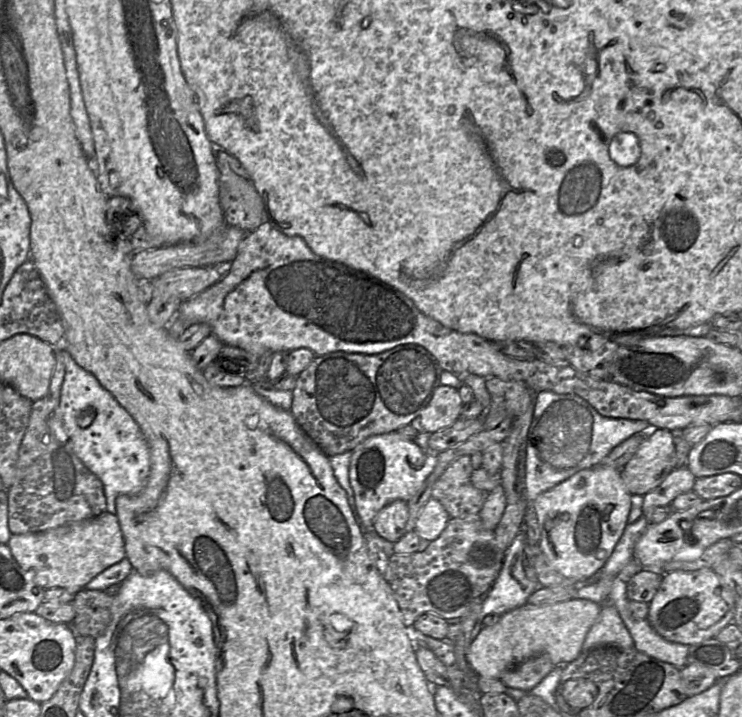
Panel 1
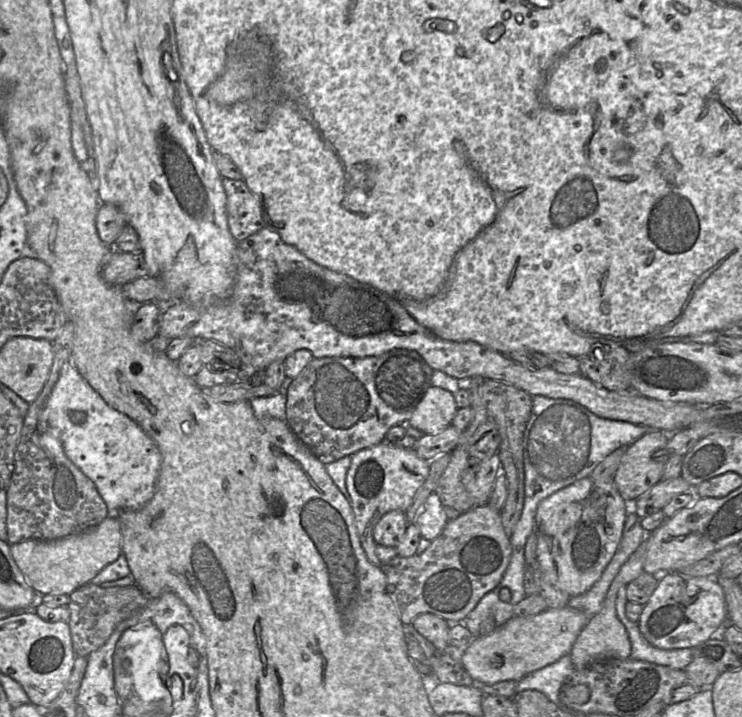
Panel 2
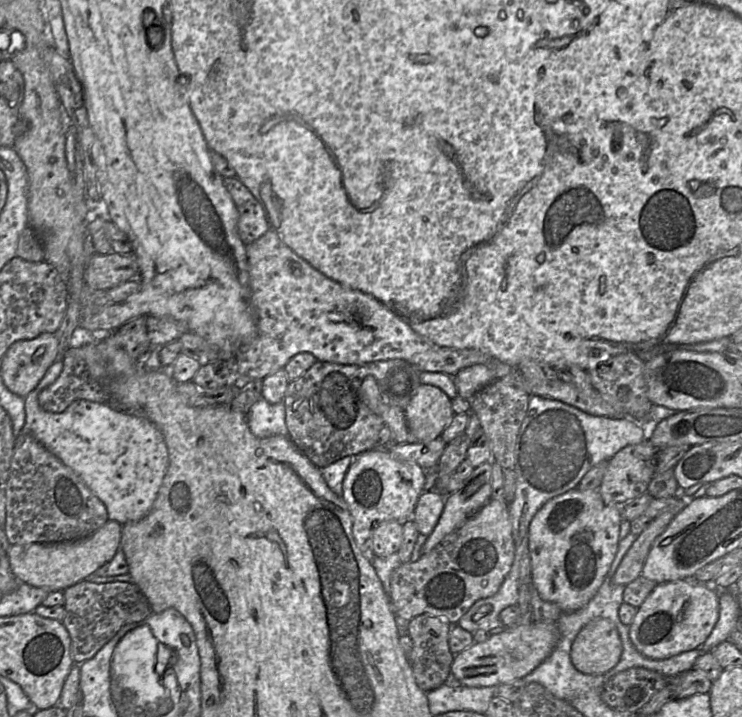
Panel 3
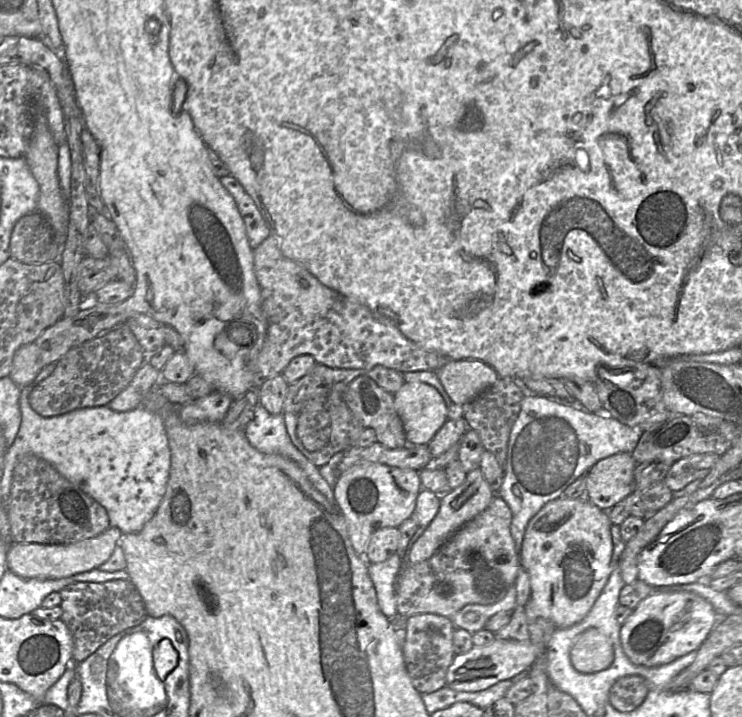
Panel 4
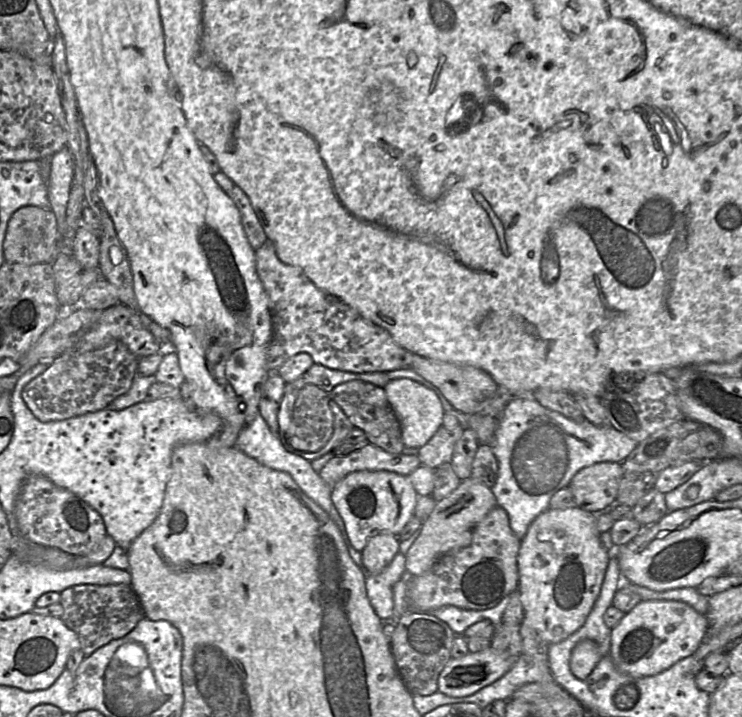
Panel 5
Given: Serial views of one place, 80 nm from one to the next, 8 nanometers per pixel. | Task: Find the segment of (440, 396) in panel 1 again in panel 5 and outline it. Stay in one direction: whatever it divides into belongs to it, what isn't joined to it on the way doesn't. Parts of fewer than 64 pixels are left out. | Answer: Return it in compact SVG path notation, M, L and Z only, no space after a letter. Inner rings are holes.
M407 378L392 379L383 389L399 421L404 446L417 449L424 446L442 426L445 413L436 393Z

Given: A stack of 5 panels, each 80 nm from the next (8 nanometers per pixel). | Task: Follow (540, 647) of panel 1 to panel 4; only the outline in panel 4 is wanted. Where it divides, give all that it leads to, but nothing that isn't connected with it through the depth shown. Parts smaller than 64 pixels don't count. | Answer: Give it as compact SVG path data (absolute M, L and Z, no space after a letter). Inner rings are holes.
M494 639L484 646L474 646L466 653L455 655L446 674L446 685L458 692L478 692L494 684L528 672L537 658L537 650L528 640Z

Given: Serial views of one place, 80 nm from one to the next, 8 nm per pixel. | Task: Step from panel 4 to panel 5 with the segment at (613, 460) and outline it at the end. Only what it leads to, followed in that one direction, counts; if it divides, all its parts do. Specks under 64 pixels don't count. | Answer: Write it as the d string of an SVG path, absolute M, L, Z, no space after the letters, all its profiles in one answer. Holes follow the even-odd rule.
M599 462L581 469L568 485L575 506L595 514L608 510L616 503L622 477L619 462Z

